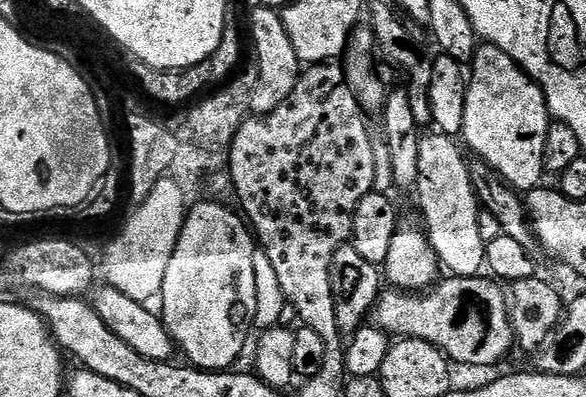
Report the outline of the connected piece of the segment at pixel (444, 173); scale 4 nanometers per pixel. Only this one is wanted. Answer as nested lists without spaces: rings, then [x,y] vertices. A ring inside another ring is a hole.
[[[432,133],[422,136],[419,151],[419,177],[415,194],[421,202],[424,230],[435,249],[437,262],[450,276],[471,279],[486,270],[485,242],[479,235],[478,195],[469,176],[462,148],[452,136]]]

